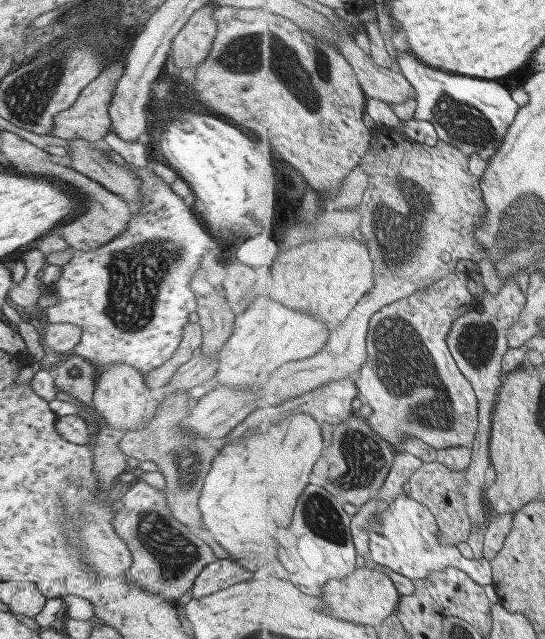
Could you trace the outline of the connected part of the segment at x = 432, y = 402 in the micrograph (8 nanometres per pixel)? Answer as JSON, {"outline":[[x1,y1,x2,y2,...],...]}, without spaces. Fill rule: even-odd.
{"outline":[[452,272,411,297,392,303,381,313,374,314,368,335,370,358,355,378,366,403,374,408,373,416,369,419,370,425,394,445,405,437,415,436,436,450,475,447,481,424,479,397,473,383,460,370,448,341,456,320,478,308,476,297,466,287,466,281,470,281,469,275,468,272]]}

